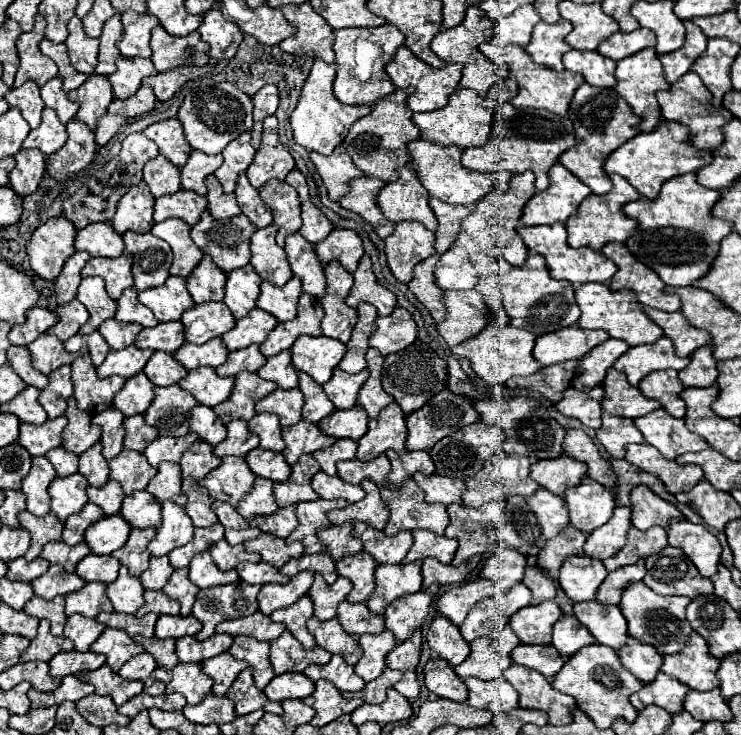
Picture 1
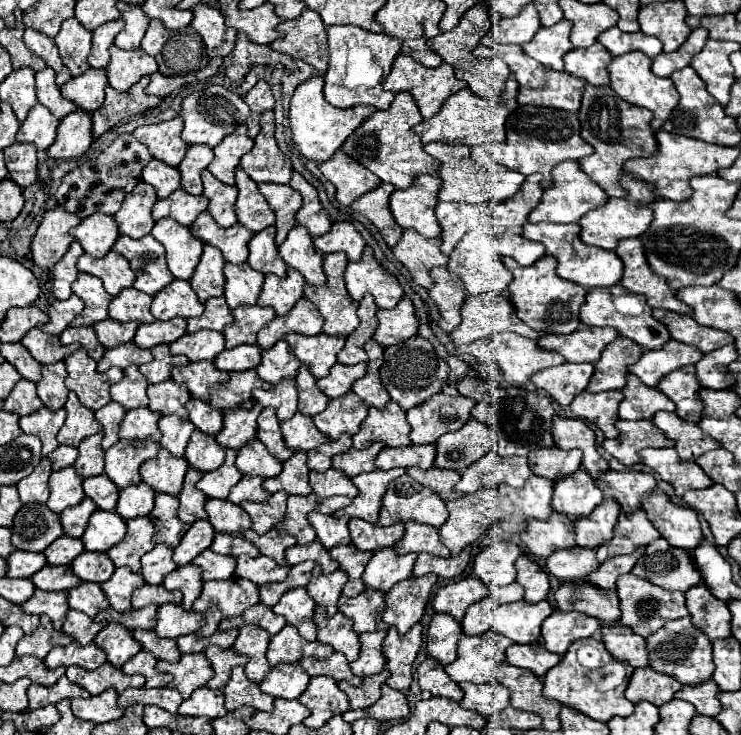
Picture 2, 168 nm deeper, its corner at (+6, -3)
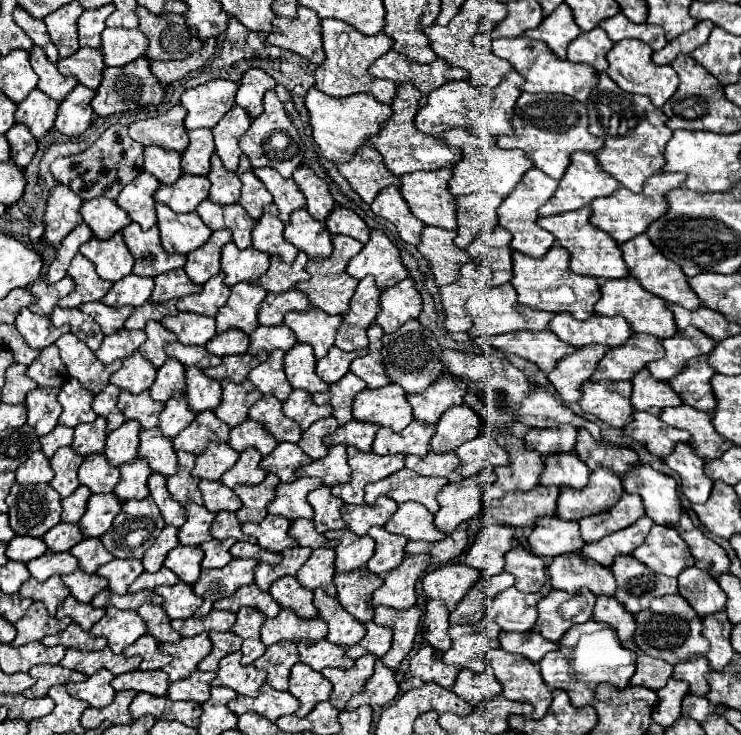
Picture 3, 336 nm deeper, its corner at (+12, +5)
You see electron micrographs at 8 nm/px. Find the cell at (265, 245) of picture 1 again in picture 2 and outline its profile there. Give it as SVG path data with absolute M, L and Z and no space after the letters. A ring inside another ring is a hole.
M266 227L264 231L256 233L250 241L250 257L248 263L262 273L276 273L280 277L286 275L286 263L278 255L278 247L274 243L274 227Z

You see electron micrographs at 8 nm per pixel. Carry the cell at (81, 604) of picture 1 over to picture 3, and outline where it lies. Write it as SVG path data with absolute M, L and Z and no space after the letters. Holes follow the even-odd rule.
M76 569L72 575L64 575L62 581L70 589L72 597L78 599L80 603L90 603L94 599L94 595L98 595L108 585L108 581L104 577L88 575L80 569Z

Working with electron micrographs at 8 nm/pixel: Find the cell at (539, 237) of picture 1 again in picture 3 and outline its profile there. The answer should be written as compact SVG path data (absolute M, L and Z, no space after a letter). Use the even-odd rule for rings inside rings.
M590 207L576 209L576 211L566 211L560 215L552 217L540 217L536 223L550 231L560 247L564 247L570 253L570 269L578 275L588 275L588 277L598 277L598 279L616 279L616 277L626 277L628 269L622 259L622 253L618 249L618 243L610 239L608 233L592 227L588 223L590 219Z

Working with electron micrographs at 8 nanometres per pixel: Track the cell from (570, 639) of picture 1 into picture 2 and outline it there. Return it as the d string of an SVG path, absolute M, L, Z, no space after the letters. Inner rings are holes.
M554 611L542 623L544 647L552 653L564 655L572 641L592 637L598 633L598 629L600 629L598 619L592 619L590 615L582 615L578 611L570 611L570 613Z

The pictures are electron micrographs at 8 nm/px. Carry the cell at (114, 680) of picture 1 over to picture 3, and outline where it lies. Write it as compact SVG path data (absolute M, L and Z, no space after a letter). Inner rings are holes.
M108 647L102 651L76 651L76 649L68 649L64 659L60 661L62 667L70 667L74 671L84 673L86 677L94 675L98 669L108 669L112 671L112 675L120 675L120 673L130 673L136 671L140 667L140 657L124 657L124 655L116 655L112 653Z

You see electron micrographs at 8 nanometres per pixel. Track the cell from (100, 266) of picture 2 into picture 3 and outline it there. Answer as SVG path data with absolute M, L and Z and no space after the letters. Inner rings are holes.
M116 233L108 241L92 237L88 243L80 247L80 253L94 263L98 277L110 283L116 283L118 279L124 279L132 273L134 259L122 239L122 233Z

